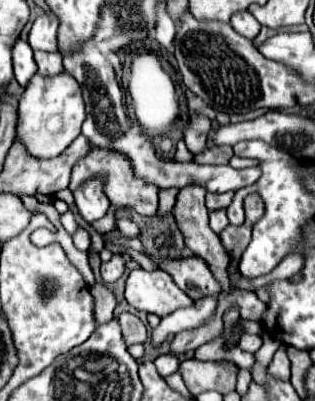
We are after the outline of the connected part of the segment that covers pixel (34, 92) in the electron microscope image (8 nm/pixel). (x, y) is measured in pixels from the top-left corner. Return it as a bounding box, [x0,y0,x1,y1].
[16,72,84,160]

